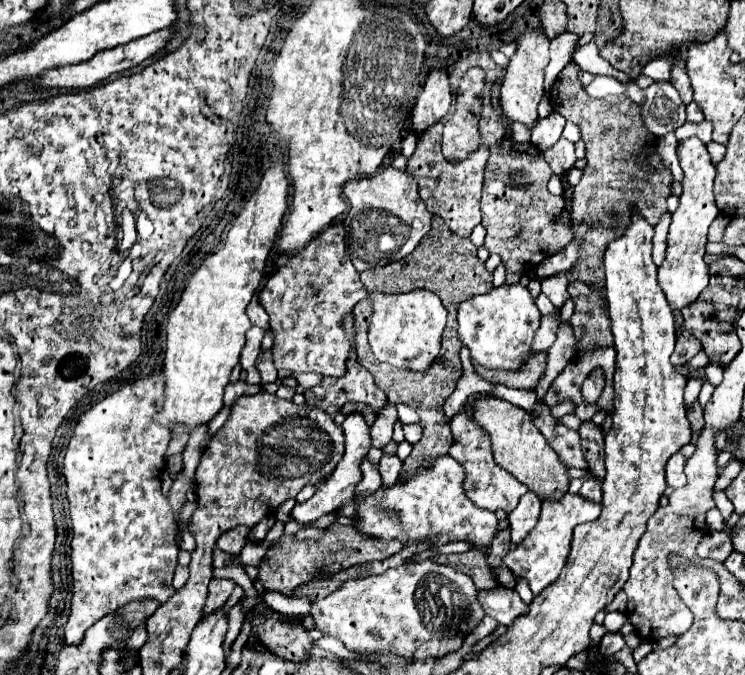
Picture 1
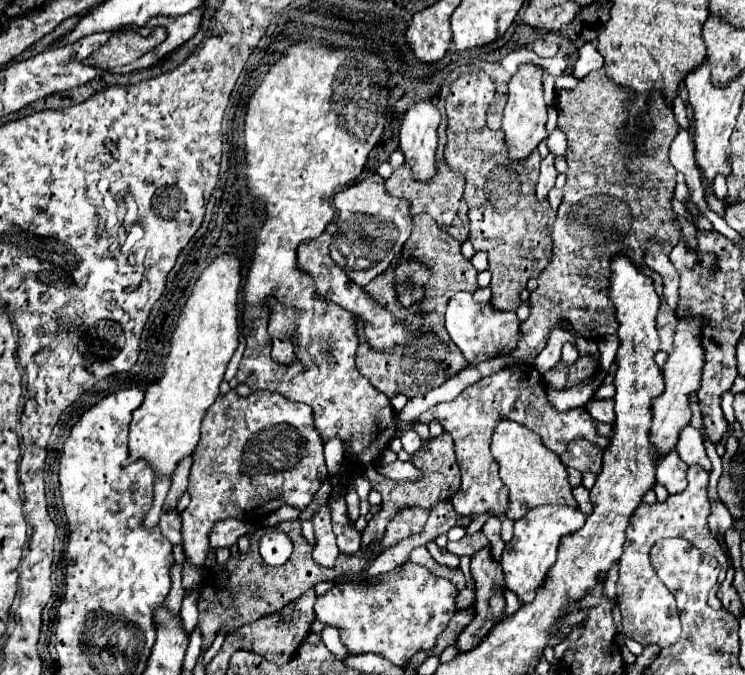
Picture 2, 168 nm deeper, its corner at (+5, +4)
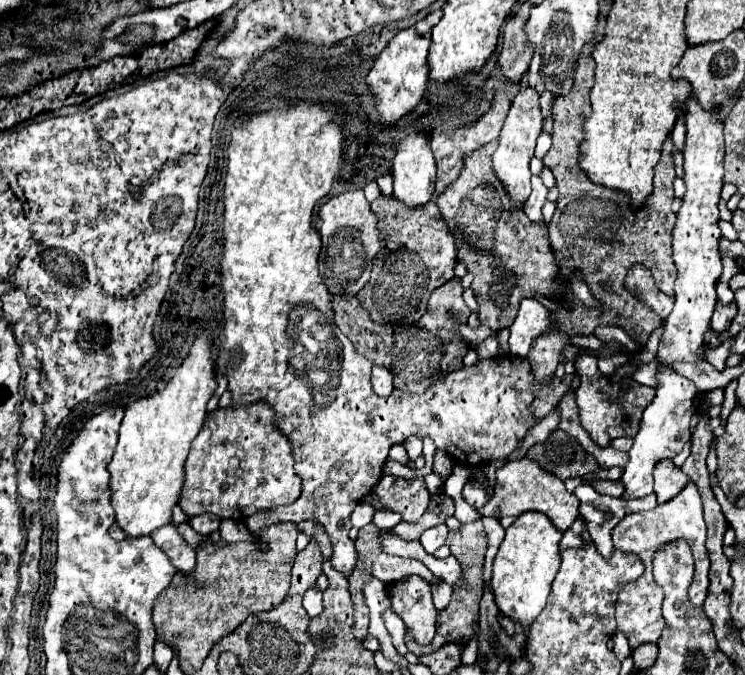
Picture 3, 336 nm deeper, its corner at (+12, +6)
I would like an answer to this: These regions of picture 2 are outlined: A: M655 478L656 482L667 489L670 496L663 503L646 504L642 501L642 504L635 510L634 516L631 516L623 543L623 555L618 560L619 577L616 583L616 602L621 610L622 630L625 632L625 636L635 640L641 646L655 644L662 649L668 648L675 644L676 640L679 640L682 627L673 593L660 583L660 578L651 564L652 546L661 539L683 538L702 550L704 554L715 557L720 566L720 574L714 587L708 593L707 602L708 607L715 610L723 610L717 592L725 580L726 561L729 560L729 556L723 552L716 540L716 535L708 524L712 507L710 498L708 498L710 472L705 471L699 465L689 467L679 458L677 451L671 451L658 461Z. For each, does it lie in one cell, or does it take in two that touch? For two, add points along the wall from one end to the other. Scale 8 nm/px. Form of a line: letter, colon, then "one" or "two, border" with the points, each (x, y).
A: two, border (689, 467), (686, 470), (687, 485), (684, 490), (670, 495)

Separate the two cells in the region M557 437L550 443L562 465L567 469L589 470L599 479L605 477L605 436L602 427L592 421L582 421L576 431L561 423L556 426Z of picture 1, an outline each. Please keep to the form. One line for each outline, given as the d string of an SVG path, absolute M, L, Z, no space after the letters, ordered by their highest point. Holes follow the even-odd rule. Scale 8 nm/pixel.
M582 421L577 430L581 438L581 447L589 472L599 479L605 477L605 436L602 427L592 421Z
M559 422L557 423L556 431L557 437L550 445L557 452L562 465L566 465L567 469L589 470L589 465L583 456L579 433L574 429L566 428Z

